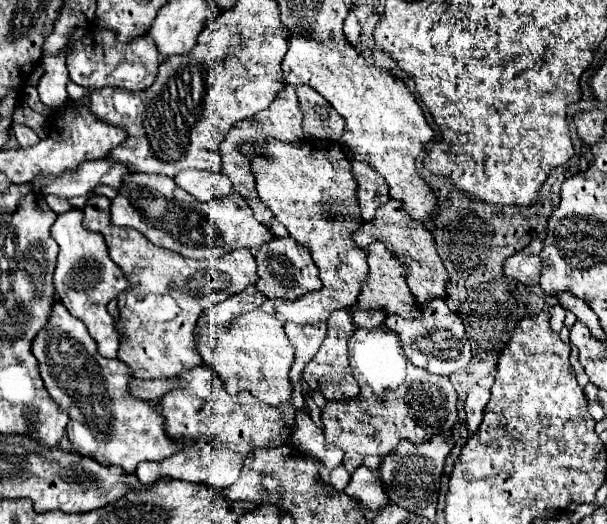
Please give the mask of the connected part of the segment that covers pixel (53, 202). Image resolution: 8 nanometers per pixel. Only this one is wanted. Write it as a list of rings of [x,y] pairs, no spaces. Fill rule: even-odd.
[[[48,196],[46,202],[48,202],[48,206],[50,206],[56,214],[62,214],[62,212],[66,212],[66,210],[72,208],[66,198],[58,198],[58,196]]]

